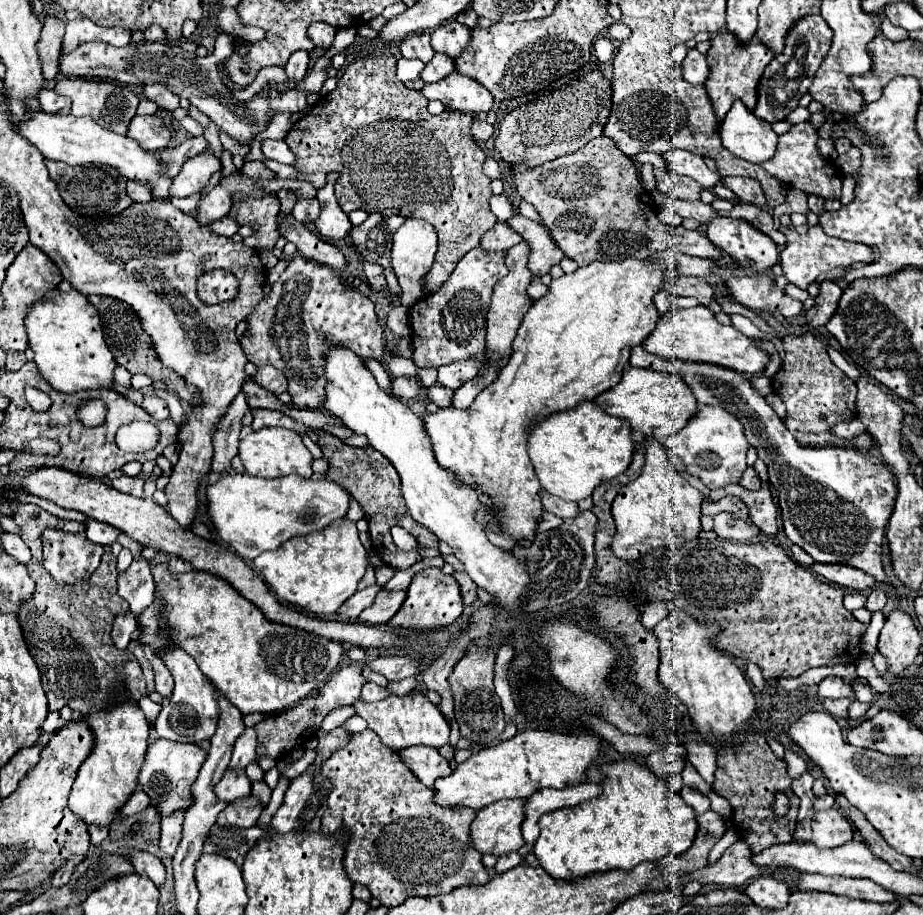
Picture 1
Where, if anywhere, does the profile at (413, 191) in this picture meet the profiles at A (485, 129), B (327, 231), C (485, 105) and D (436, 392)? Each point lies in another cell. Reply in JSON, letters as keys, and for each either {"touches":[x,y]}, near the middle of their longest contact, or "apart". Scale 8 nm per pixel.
{"A":{"touches":[470,131]},"B":{"touches":[334,190]},"C":{"touches":[461,112]},"D":"apart"}

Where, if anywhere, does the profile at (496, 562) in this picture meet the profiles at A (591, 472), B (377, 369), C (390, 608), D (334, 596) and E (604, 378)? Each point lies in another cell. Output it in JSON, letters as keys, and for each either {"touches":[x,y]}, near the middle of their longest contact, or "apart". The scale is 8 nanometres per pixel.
{"A":"apart","B":{"touches":[376,380]},"C":"apart","D":"apart","E":{"touches":[464,486]}}

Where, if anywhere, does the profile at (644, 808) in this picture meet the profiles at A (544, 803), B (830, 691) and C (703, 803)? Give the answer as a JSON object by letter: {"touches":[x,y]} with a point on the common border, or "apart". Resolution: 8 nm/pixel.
{"A":{"touches":[561,808]},"B":"apart","C":{"touches":[688,803]}}

